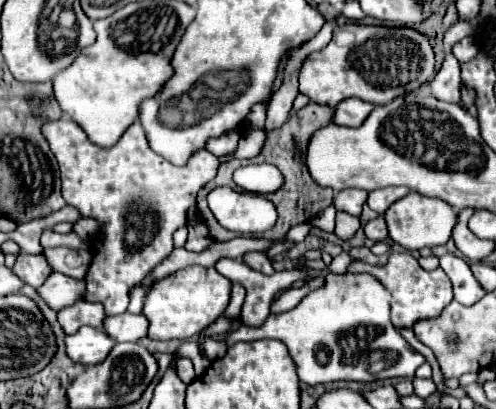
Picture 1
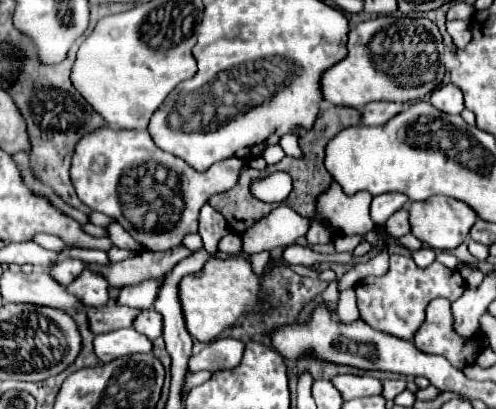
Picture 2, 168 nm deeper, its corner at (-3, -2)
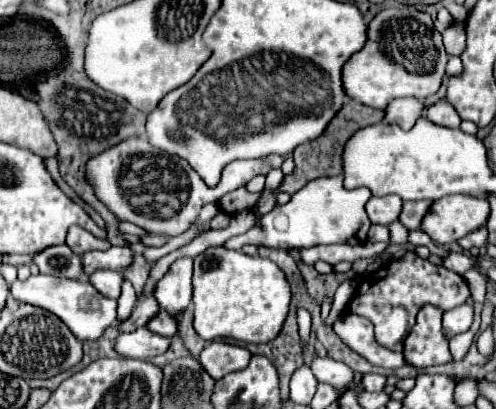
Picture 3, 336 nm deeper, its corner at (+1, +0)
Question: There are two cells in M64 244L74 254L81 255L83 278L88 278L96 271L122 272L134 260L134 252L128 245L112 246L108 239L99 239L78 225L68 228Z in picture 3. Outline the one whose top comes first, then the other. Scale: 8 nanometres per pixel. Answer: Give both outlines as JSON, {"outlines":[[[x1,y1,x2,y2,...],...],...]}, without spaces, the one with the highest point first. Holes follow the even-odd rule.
{"outlines":[[[73,225,68,228,66,240,64,244,68,245,74,254,82,255,87,251,104,251,111,248,108,239,99,239,87,230,78,225]],[[128,245,124,247,112,246,104,251,87,251,82,253,83,278,88,278,96,271,122,272,134,260,134,252]]]}

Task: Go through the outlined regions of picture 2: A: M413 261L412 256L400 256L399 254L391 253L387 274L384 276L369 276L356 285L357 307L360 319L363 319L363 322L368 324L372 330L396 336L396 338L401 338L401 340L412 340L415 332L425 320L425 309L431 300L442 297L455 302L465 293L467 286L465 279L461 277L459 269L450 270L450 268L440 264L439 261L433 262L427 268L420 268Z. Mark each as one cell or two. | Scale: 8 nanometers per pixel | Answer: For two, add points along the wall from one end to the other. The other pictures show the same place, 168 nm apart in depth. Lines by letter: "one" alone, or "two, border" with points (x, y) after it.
A: one

